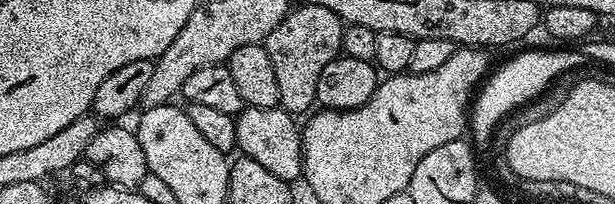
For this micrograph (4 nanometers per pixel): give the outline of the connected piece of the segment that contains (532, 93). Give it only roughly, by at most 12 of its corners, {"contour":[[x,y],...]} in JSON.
{"contour":[[574,47],[528,49],[497,66],[468,115],[475,150],[491,148],[512,110],[588,58]]}

